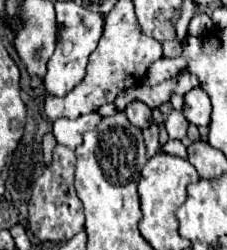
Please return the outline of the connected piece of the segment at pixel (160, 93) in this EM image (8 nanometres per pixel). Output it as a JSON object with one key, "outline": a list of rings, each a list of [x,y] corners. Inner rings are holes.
{"outline":[[[169,79],[169,81],[163,81],[159,85],[139,85],[139,87],[131,87],[131,89],[126,89],[119,93],[119,97],[115,99],[115,105],[117,109],[123,109],[127,103],[139,99],[143,103],[147,103],[151,109],[153,107],[159,107],[161,103],[169,101],[171,95],[173,95],[173,87],[175,83]]]}

